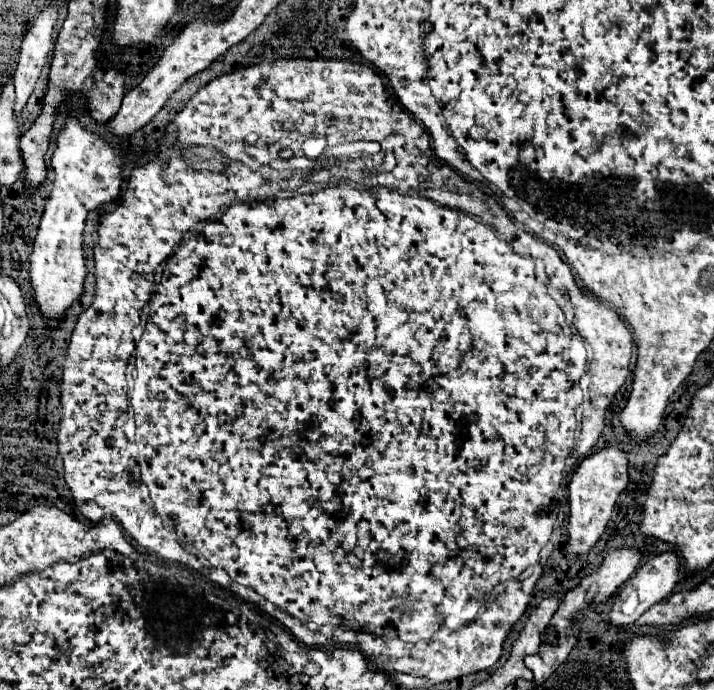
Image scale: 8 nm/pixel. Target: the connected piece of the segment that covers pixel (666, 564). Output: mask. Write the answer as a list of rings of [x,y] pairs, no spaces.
[[[663,552],[657,554],[653,558],[649,558],[639,570],[637,574],[623,586],[623,590],[619,592],[619,596],[615,598],[613,610],[609,614],[613,624],[633,624],[643,612],[647,612],[653,604],[661,602],[663,598],[667,598],[675,584],[679,582],[679,566],[681,566],[681,558],[675,552]]]

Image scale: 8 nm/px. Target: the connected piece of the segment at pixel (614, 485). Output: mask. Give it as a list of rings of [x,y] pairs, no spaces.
[[[619,442],[607,444],[603,450],[589,454],[573,474],[573,480],[569,484],[569,540],[565,546],[567,554],[587,554],[599,536],[605,530],[605,524],[609,522],[609,516],[613,512],[613,506],[619,498],[619,494],[627,488],[629,482],[629,462],[627,452],[621,448]]]

